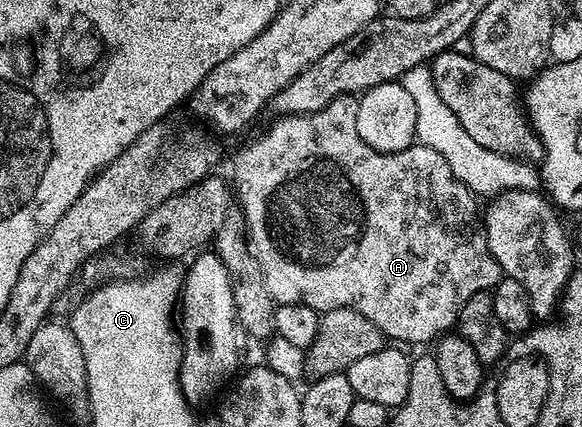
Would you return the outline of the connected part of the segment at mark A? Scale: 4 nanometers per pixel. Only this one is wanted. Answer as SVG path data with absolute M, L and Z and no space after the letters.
M351 94L338 95L330 100L328 104L320 111L314 111L312 114L286 114L275 119L277 121L269 130L261 132L257 138L252 138L240 151L236 154L236 186L234 182L234 194L240 197L238 209L244 214L244 224L248 236L248 247L252 250L252 255L256 258L256 265L262 268L262 280L266 280L266 288L270 292L273 302L277 304L306 304L310 308L318 311L333 310L334 308L351 308L354 312L362 312L362 316L366 316L366 320L370 320L384 333L385 339L392 340L397 338L400 342L429 342L435 343L441 336L449 333L459 323L460 313L462 312L462 304L466 304L466 300L470 300L470 296L474 296L483 290L491 292L497 284L500 283L502 271L498 260L494 260L494 256L488 247L486 232L484 231L484 223L482 221L482 210L476 202L477 195L468 189L466 184L462 184L462 180L458 180L458 176L454 176L454 172L450 168L450 164L446 164L446 160L442 160L442 156L438 152L434 152L434 148L429 146L421 146L413 144L399 150L393 154L383 154L374 148L370 148L370 144L366 144L366 140L362 140L362 136L358 136L358 101Z

